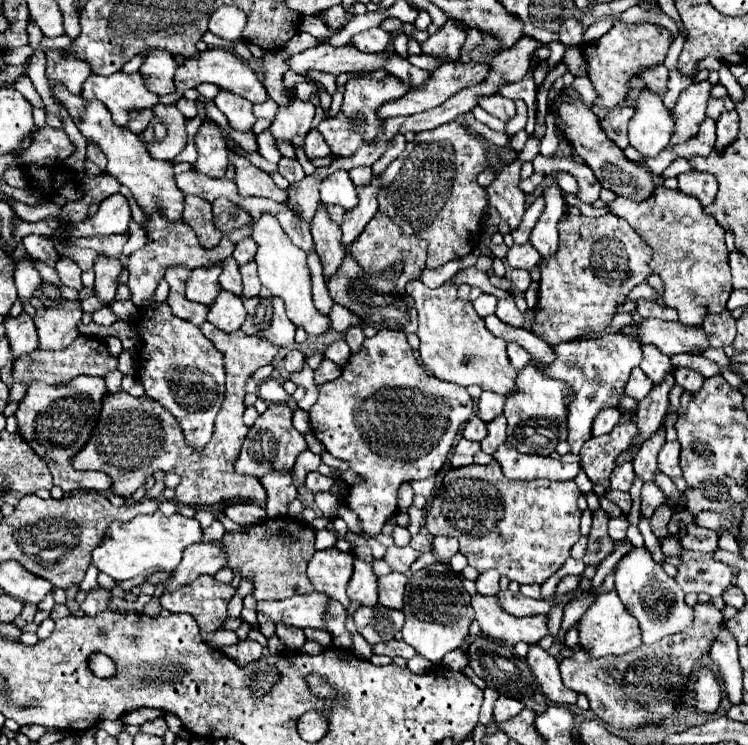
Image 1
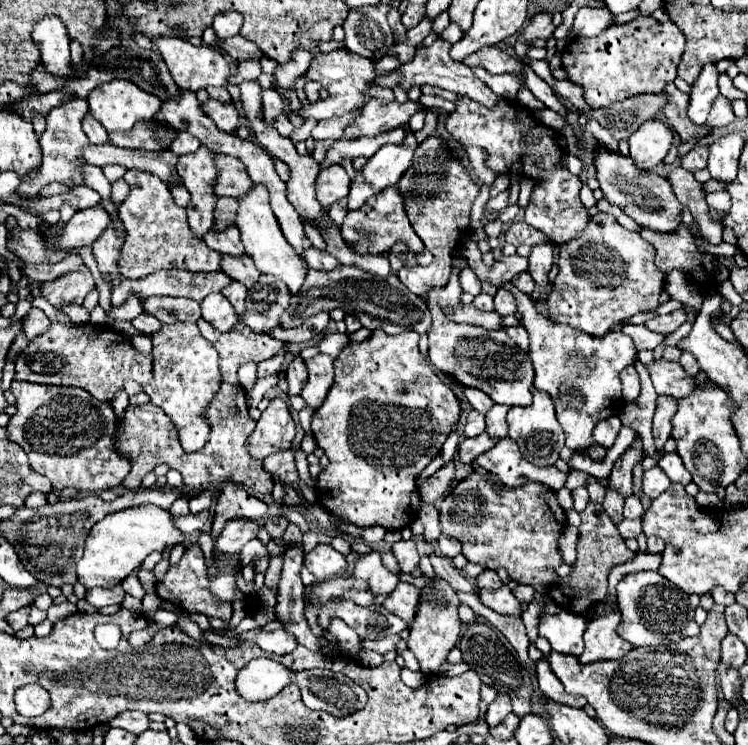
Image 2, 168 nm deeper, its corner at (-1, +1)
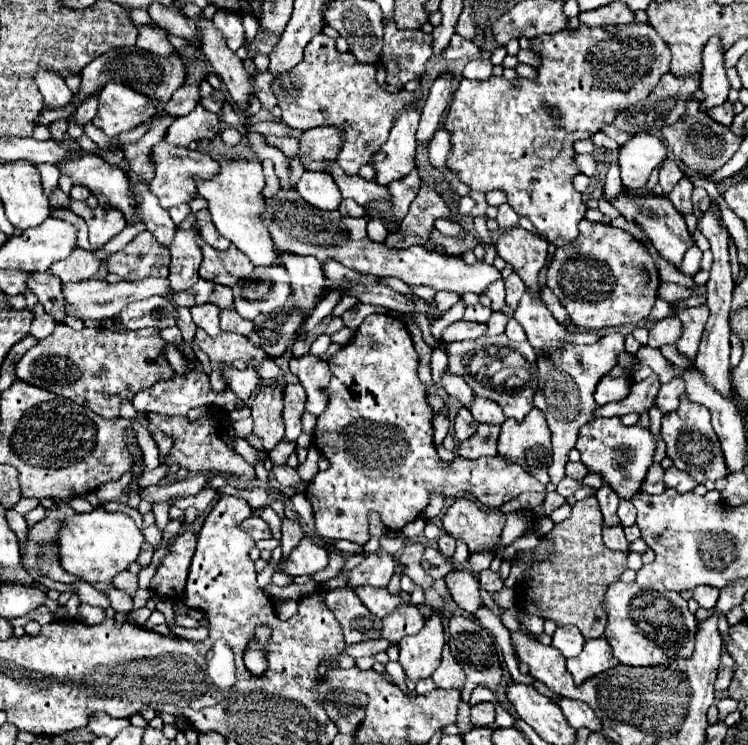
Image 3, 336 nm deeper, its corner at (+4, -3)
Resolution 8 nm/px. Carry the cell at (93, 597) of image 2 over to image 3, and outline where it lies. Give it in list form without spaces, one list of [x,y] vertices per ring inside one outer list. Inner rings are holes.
[[[114,589],[114,591],[108,591],[108,597],[110,597],[110,603],[112,603],[112,609],[114,611],[120,611],[120,613],[130,613],[134,609],[134,603],[132,603],[132,597],[120,589]]]

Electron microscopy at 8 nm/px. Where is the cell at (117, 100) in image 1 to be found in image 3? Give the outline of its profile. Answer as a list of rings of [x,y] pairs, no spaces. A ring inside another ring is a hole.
[[[106,83],[98,93],[98,99],[100,105],[92,123],[108,137],[130,131],[156,111],[156,103],[152,103],[150,97],[140,95],[122,83]]]

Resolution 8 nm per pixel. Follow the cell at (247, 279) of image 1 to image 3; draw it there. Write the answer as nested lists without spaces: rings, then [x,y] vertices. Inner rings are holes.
[[[196,237],[196,243],[200,243],[202,255],[204,255],[200,265],[202,279],[214,281],[226,287],[234,287],[238,281],[242,281],[254,271],[252,261],[236,247],[230,247],[228,251],[218,251],[214,247],[208,247],[208,243],[204,243],[204,239],[200,237]]]

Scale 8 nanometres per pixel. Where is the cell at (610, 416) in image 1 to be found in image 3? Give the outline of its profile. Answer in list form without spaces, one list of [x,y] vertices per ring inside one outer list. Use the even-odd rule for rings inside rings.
[[[620,417],[592,419],[592,423],[588,423],[588,427],[580,429],[580,439],[576,443],[576,449],[580,451],[580,461],[586,465],[588,473],[598,473],[602,477],[602,481],[606,485],[610,485],[612,491],[616,491],[616,495],[620,499],[632,499],[632,495],[640,493],[648,467],[654,461],[652,457],[656,451],[656,439],[640,423],[626,427],[626,425],[622,425]],[[648,457],[650,457],[650,465],[646,465]],[[640,459],[644,459],[642,465],[640,465]]]

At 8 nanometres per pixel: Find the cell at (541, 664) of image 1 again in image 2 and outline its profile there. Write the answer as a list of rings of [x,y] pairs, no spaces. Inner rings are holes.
[[[545,659],[535,661],[535,665],[537,665],[539,687],[549,699],[553,699],[557,703],[563,703],[563,705],[569,705],[569,707],[583,707],[587,703],[583,697],[575,697],[575,695],[565,693],[565,689],[561,687],[561,681],[557,679],[557,675],[553,675],[553,671],[551,671],[551,667]]]

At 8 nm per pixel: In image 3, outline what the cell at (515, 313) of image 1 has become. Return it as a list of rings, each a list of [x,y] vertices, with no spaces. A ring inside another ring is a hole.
[[[500,279],[500,281],[490,283],[486,295],[488,295],[490,301],[492,301],[492,309],[494,309],[494,311],[500,311],[500,309],[506,305],[506,303],[504,303],[504,281]]]

